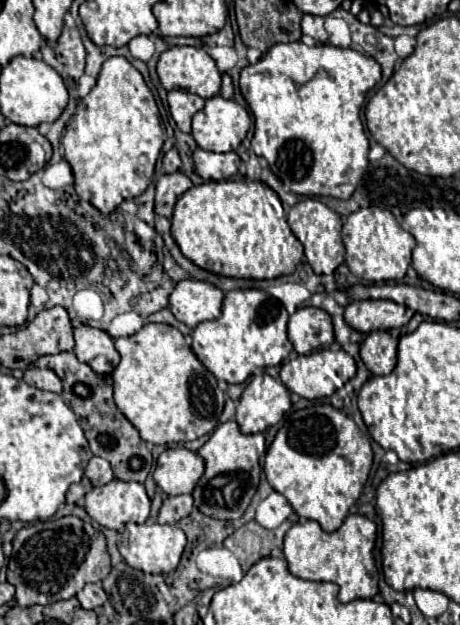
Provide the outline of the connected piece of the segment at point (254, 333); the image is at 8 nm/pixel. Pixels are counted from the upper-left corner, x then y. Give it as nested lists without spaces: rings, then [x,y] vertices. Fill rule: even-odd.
[[[261,289],[229,291],[223,301],[221,317],[203,321],[193,329],[193,353],[217,377],[227,383],[243,383],[255,369],[283,363],[293,351],[287,339],[285,307]]]

